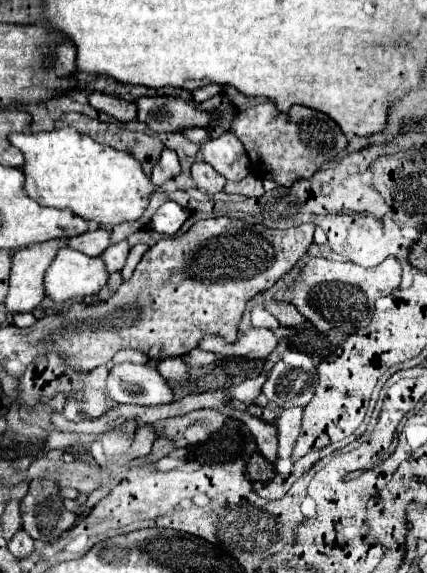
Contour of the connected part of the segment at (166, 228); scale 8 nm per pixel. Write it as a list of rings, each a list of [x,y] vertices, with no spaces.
[[[164,202],[164,204],[156,210],[156,214],[152,216],[148,228],[154,230],[154,232],[172,236],[172,234],[176,234],[176,232],[180,230],[180,226],[186,222],[188,216],[190,216],[190,214],[188,214],[186,210],[182,210],[176,202]]]

